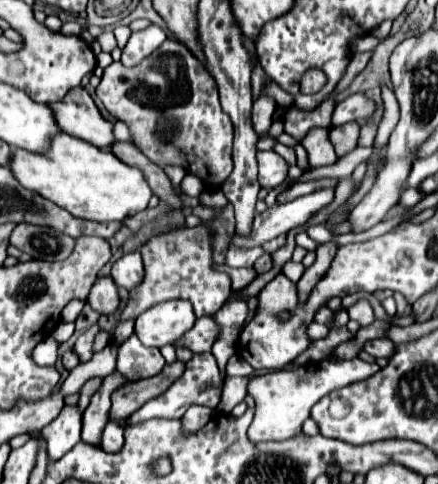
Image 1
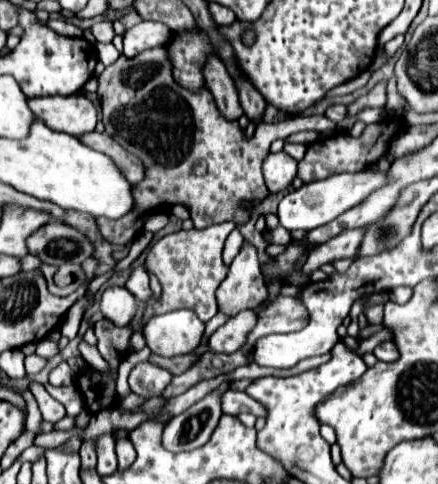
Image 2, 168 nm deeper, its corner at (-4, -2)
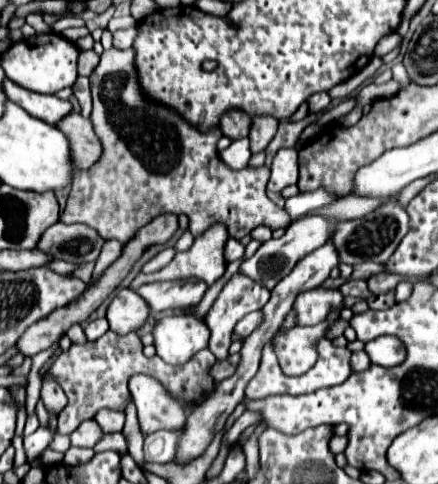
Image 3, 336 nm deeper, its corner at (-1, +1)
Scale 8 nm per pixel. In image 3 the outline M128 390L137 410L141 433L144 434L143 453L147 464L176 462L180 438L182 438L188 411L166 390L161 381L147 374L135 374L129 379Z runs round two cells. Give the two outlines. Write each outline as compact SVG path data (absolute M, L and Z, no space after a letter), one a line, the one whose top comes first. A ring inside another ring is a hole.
M132 375L128 390L137 410L141 433L145 436L160 429L185 426L188 411L155 377Z
M183 428L160 429L149 433L143 439L143 453L147 464L166 464L176 462L180 438L184 433Z

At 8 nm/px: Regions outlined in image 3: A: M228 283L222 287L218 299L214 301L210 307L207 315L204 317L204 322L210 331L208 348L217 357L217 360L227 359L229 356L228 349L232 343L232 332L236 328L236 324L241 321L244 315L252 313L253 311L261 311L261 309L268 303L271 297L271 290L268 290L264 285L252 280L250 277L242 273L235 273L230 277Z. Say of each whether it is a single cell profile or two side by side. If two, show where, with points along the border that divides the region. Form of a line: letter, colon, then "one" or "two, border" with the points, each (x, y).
A: one

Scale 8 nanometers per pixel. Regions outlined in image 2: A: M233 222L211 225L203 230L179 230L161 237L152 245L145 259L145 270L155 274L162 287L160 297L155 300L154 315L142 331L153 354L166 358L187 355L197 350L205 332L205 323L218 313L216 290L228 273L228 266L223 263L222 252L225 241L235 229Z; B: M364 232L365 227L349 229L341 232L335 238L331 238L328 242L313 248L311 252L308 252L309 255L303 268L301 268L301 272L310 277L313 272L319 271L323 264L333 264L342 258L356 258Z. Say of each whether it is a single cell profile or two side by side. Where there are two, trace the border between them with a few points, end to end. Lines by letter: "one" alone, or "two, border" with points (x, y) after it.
A: two, border (154, 315), (187, 308), (204, 323)
B: one

